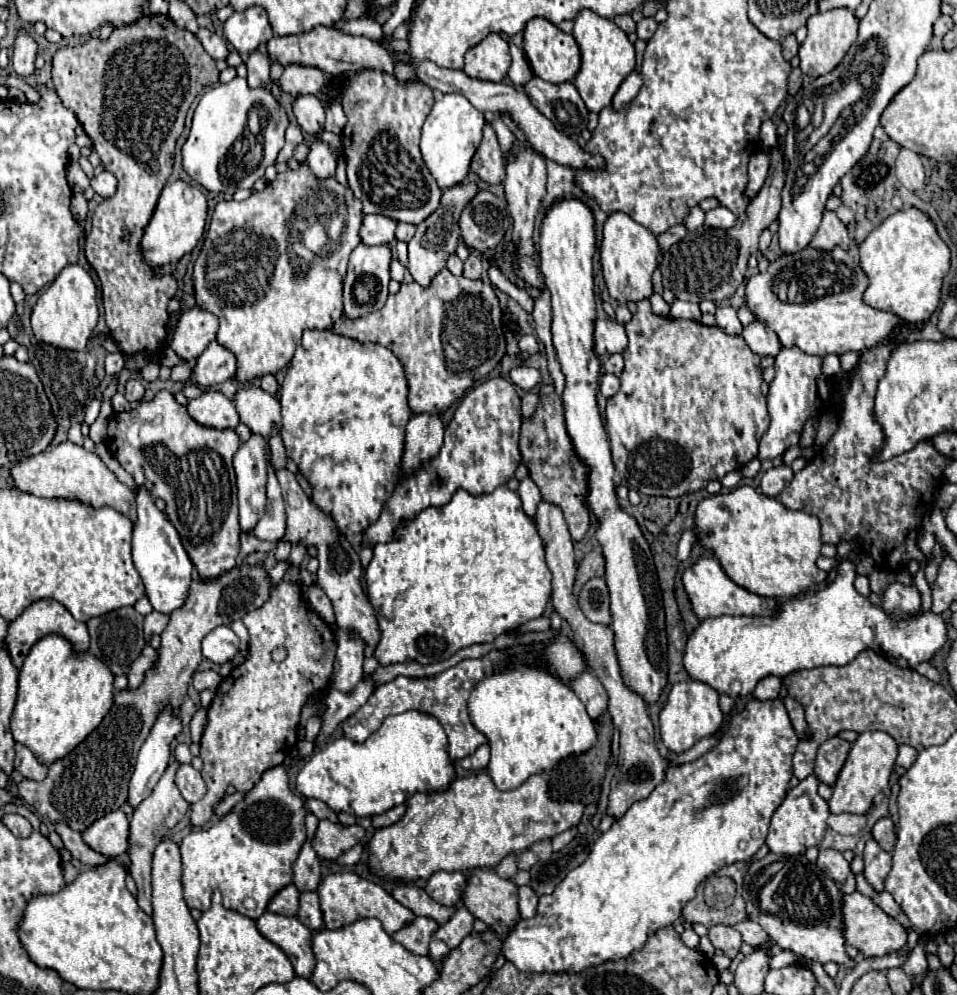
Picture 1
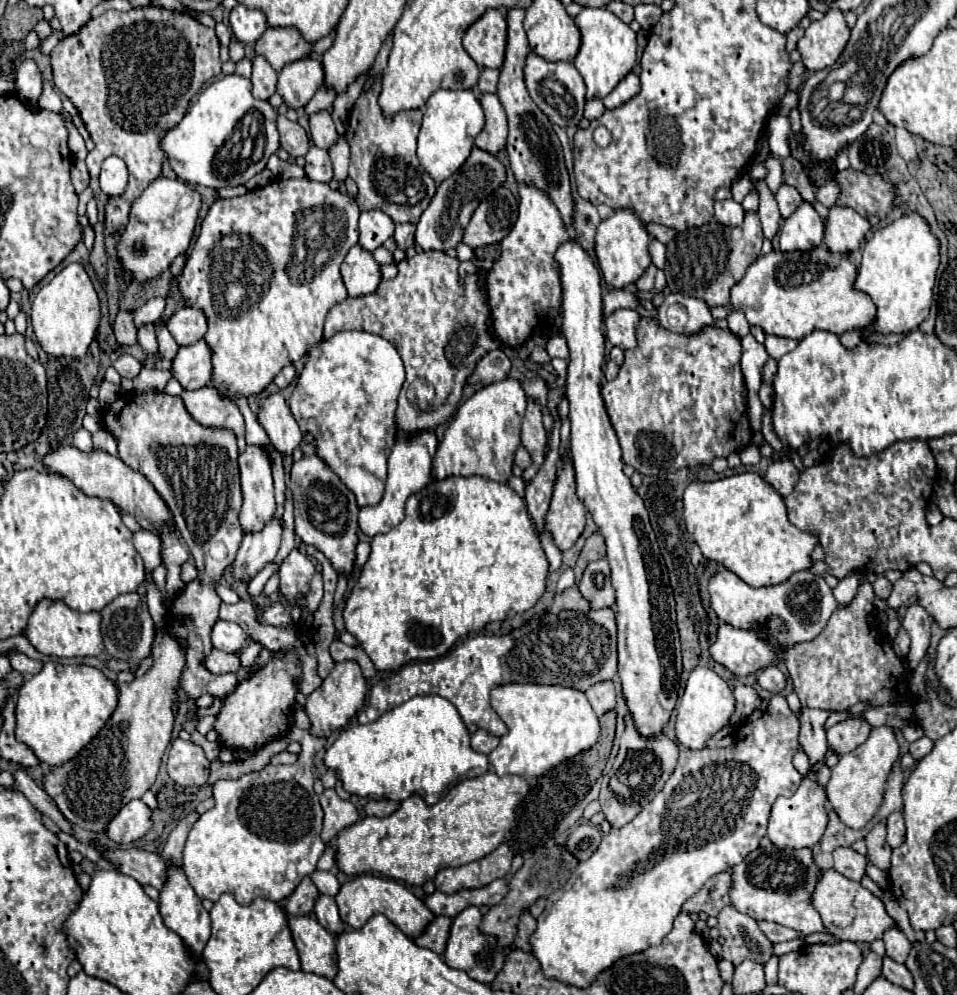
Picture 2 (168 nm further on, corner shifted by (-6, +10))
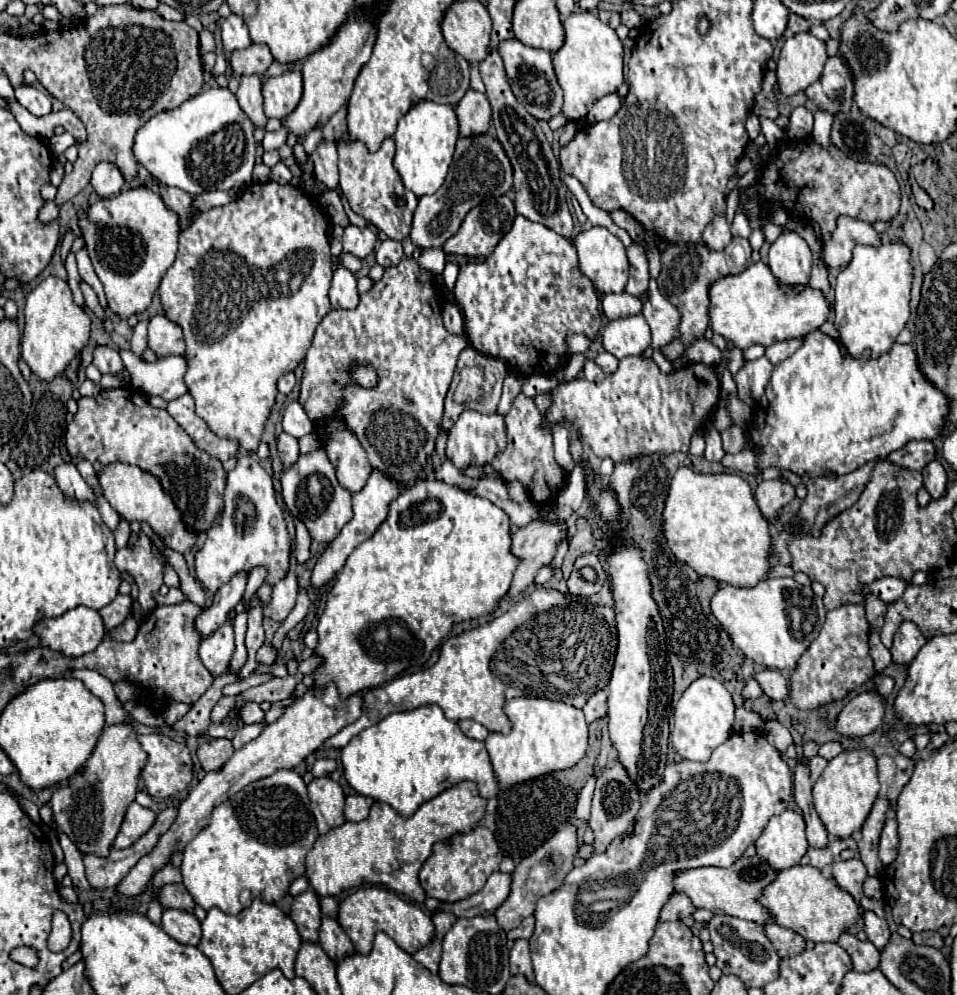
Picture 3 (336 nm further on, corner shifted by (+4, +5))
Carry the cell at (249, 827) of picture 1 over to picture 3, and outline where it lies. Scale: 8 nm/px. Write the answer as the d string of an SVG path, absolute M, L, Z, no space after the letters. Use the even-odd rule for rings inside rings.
M279 770L213 810L209 826L183 850L183 884L205 910L217 906L227 914L239 914L255 898L277 902L287 894L289 884L305 874L305 856L317 836L305 782L295 770Z

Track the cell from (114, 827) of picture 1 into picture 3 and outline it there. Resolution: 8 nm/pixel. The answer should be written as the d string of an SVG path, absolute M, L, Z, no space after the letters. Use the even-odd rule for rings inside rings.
M133 802L129 808L127 808L127 814L125 814L125 820L123 820L123 826L113 842L113 848L127 848L127 846L133 846L155 822L157 814L151 810L151 808L143 808L141 804Z

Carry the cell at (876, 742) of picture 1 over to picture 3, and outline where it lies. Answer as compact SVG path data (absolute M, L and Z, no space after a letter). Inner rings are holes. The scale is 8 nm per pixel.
M845 750L835 756L827 768L821 772L819 780L813 786L813 806L827 828L835 838L849 838L853 832L861 830L865 818L871 812L871 806L879 794L877 780L877 760L869 750Z

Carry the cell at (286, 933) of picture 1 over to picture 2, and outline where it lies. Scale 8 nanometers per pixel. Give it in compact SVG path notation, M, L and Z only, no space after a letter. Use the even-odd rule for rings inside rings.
M287 915L287 923L301 957L301 969L333 979L337 973L335 937L313 915Z

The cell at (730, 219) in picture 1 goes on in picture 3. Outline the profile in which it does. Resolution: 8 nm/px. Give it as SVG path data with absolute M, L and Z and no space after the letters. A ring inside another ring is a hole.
M715 216L713 222L703 232L703 242L709 250L723 250L731 242L729 222L723 216Z

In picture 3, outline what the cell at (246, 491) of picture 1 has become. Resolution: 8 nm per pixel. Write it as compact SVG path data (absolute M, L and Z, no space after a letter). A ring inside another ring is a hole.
M257 456L239 458L237 466L227 474L223 494L223 512L219 522L207 530L203 546L195 552L195 580L211 592L217 592L241 570L251 572L255 566L267 568L265 584L275 586L287 576L291 566L291 536L277 504L271 476L259 464Z

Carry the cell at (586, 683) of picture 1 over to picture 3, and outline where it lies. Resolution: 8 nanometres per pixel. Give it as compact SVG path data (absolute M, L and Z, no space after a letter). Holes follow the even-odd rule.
M607 688L595 692L585 708L583 708L583 714L585 714L585 720L587 722L593 722L593 720L599 720L599 718L605 718L607 716Z

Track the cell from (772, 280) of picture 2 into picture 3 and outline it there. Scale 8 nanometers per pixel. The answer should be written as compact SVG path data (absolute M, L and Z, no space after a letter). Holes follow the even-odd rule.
M763 262L749 264L745 272L719 278L709 286L711 330L741 350L747 350L753 344L769 346L777 340L803 338L817 330L829 318L829 312L831 308L825 296L811 286L799 288L793 296L783 292Z

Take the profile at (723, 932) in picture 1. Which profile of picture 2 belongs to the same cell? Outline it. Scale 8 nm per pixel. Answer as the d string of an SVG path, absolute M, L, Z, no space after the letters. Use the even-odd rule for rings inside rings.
M725 907L717 919L717 929L725 939L723 959L731 961L733 965L739 965L745 959L765 963L773 955L771 941L761 933L753 917L739 913L735 907Z

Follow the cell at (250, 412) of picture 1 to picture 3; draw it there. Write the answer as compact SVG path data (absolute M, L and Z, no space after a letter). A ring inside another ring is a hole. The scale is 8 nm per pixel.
M283 432L277 440L277 450L279 450L279 458L283 460L285 466L293 466L299 458L299 444L297 438L289 436L287 432Z

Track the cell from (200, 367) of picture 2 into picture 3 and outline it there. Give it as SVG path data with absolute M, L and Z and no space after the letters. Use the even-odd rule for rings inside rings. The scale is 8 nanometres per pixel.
M119 349L125 368L131 372L131 386L143 396L161 396L163 400L175 400L187 392L183 382L187 360L183 356L167 356L149 364L139 360L131 350Z

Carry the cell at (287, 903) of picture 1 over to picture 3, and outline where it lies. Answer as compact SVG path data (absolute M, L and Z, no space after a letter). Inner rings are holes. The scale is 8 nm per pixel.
M307 890L295 896L291 906L291 918L297 924L297 930L305 942L319 942L319 922L321 922L319 898L313 890Z

